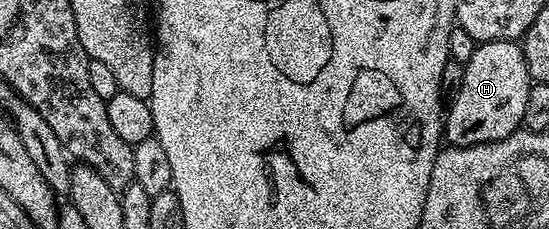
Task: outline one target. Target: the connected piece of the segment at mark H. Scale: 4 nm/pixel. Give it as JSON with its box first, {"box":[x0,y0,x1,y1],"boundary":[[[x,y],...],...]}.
{"box":[442,42,528,146],"boundary":[[[482,42],[477,45],[474,56],[464,63],[462,88],[458,88],[458,96],[451,99],[446,110],[446,121],[442,130],[447,141],[454,146],[477,146],[487,142],[497,142],[506,136],[515,134],[521,129],[528,99],[528,65],[524,59],[524,51],[516,42]]]}

